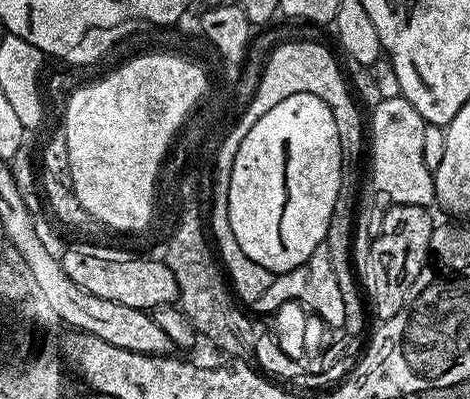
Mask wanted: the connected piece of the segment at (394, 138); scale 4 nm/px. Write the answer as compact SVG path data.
M403 97L382 99L377 107L370 111L370 155L372 151L372 187L385 199L396 207L402 205L418 205L431 208L436 203L436 180L434 172L426 165L426 157L422 157L424 144L424 118Z

